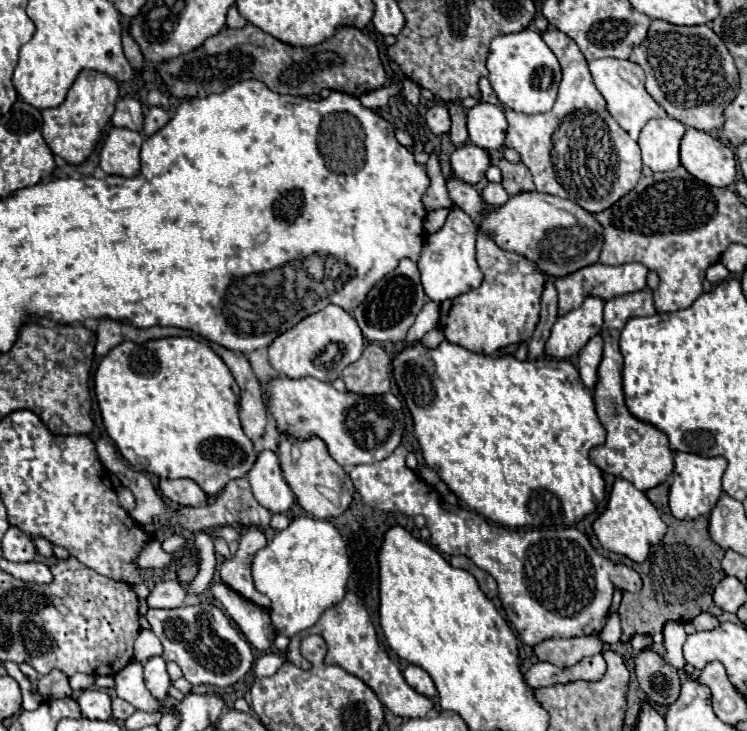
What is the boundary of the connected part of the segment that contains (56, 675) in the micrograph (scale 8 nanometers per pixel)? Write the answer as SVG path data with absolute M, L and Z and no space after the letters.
M52 670L48 672L46 676L42 676L38 680L38 692L50 700L50 698L66 698L66 696L72 696L72 690L68 686L68 676L58 672L58 670Z

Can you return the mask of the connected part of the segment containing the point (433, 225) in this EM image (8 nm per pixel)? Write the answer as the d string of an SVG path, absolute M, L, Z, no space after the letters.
M438 208L438 210L432 210L432 212L426 216L426 220L424 220L424 230L426 230L428 234L438 232L438 230L444 226L444 222L446 222L448 214L450 214L450 210L448 210L448 208Z

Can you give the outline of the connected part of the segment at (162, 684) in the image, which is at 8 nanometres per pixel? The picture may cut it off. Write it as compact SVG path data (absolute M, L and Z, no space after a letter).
M152 656L146 664L144 664L144 682L146 688L150 690L150 694L164 704L168 698L168 690L172 686L170 676L166 672L166 662L160 656Z

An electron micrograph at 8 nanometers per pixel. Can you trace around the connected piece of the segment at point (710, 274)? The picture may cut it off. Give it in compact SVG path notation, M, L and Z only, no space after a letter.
M716 262L716 264L712 264L708 270L706 270L706 278L710 280L710 282L722 282L724 278L728 278L730 276L730 272L726 270L726 266L722 264L722 262Z

